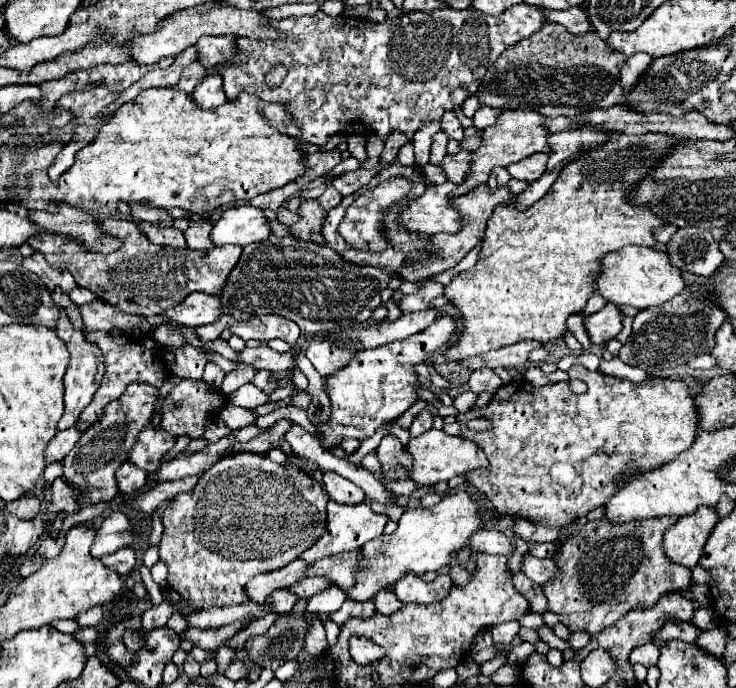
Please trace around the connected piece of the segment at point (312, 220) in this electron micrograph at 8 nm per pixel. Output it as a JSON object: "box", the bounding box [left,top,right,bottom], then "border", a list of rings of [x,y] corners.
{"box":[286,200,326,244],"border":[[[306,200],[300,204],[296,210],[300,220],[292,226],[286,226],[296,238],[306,240],[306,242],[316,242],[316,244],[326,244],[322,236],[322,224],[326,220],[326,210],[318,204],[318,200]]]}

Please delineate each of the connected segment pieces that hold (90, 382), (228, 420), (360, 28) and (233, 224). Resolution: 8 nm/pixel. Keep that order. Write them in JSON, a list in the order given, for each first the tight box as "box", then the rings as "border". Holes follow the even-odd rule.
[{"box":[54,310,104,430],"border":[[[64,310],[60,312],[54,332],[60,340],[64,340],[64,344],[68,346],[68,352],[70,352],[70,362],[68,362],[68,368],[64,374],[64,414],[58,422],[58,430],[68,430],[78,422],[82,408],[86,408],[86,404],[90,404],[94,392],[98,390],[98,384],[102,382],[102,376],[104,376],[104,364],[102,364],[102,352],[98,352],[98,348],[94,348],[94,344],[86,342],[82,332],[74,330],[72,324],[68,324],[68,316]]]},{"box":[219,404,257,430],"border":[[[230,404],[222,409],[219,417],[230,430],[247,427],[257,418],[252,411]]]},{"box":[220,4,548,146],"border":[[[516,4],[498,16],[488,16],[480,10],[440,8],[432,12],[410,12],[394,20],[384,20],[382,24],[374,24],[364,18],[350,18],[344,14],[332,18],[320,10],[312,16],[272,20],[270,26],[280,30],[286,38],[250,40],[238,36],[234,42],[236,56],[230,62],[234,70],[228,66],[222,68],[220,74],[224,78],[228,100],[236,98],[240,92],[250,92],[258,94],[266,102],[288,104],[294,122],[280,124],[278,130],[310,144],[324,146],[334,134],[376,134],[384,140],[392,134],[392,130],[400,130],[412,138],[426,122],[440,120],[444,112],[458,108],[466,98],[474,96],[480,80],[486,74],[486,68],[494,64],[494,60],[506,48],[514,46],[522,38],[532,36],[546,22],[548,18],[544,16],[542,8],[526,4]],[[276,64],[284,64],[288,68],[288,76],[280,88],[270,90],[264,84],[264,76]]]},{"box":[210,206,270,246],"border":[[[254,206],[228,208],[220,216],[220,220],[214,222],[214,228],[210,232],[210,240],[214,246],[224,246],[224,244],[246,246],[252,242],[266,240],[266,236],[270,236],[266,216],[262,210]]]}]

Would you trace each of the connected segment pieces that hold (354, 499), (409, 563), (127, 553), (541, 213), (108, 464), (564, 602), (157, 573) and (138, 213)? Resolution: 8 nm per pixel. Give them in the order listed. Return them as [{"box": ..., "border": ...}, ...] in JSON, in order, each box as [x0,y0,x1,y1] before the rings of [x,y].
[{"box":[322,472,364,506],"border":[[[324,472],[322,476],[322,484],[324,484],[324,490],[328,492],[328,496],[338,502],[338,504],[350,504],[350,506],[356,506],[360,502],[364,502],[364,492],[362,488],[358,488],[356,484],[352,484],[350,480],[338,476],[336,472]]]},{"box":[344,492,482,602],"border":[[[466,492],[446,496],[432,508],[406,508],[394,534],[382,534],[360,548],[366,560],[366,568],[356,574],[356,582],[352,588],[344,590],[346,596],[356,602],[366,602],[372,600],[380,590],[392,588],[410,572],[416,576],[422,576],[424,572],[438,572],[450,562],[452,552],[458,552],[466,546],[468,536],[472,536],[472,532],[476,532],[476,528],[480,526],[482,522],[478,516],[478,506]]]},{"box":[100,548,134,576],"border":[[[122,548],[110,556],[102,556],[100,560],[102,564],[114,566],[114,570],[118,570],[120,576],[126,576],[134,570],[134,550],[132,548]]]},{"box":[444,134,676,360],"border":[[[612,134],[610,140],[596,148],[596,150],[590,150],[586,152],[584,156],[580,156],[578,160],[570,162],[558,176],[558,180],[554,182],[554,186],[548,190],[548,194],[544,198],[540,198],[536,204],[532,204],[530,208],[526,210],[516,210],[516,208],[506,208],[506,206],[498,206],[494,210],[494,214],[490,216],[488,220],[488,226],[486,226],[486,236],[482,240],[482,248],[480,248],[480,254],[478,254],[478,262],[470,268],[470,270],[464,270],[460,274],[456,274],[452,278],[450,284],[444,286],[444,296],[460,310],[460,316],[464,318],[464,328],[462,328],[462,334],[458,338],[458,342],[454,346],[450,346],[444,356],[446,360],[460,360],[460,358],[470,358],[470,356],[478,356],[478,354],[484,354],[484,352],[490,352],[490,350],[496,350],[496,348],[502,348],[502,346],[508,346],[508,344],[516,344],[516,342],[522,342],[522,340],[538,340],[538,342],[550,342],[550,340],[556,340],[560,338],[564,332],[566,332],[566,318],[574,312],[580,312],[584,310],[588,298],[592,296],[592,292],[596,292],[596,284],[594,284],[594,274],[600,272],[600,258],[612,250],[620,250],[622,246],[628,246],[628,244],[636,244],[636,246],[654,246],[656,240],[652,236],[652,230],[656,226],[662,226],[666,224],[662,218],[654,216],[648,208],[638,208],[638,206],[630,206],[628,204],[628,188],[634,188],[634,184],[638,184],[646,174],[648,170],[658,164],[658,158],[662,158],[666,154],[666,148],[670,148],[670,144],[676,144],[676,138],[672,136],[666,136],[666,134],[642,134],[642,136],[636,136],[636,134]]]},{"box":[62,384,156,508],"border":[[[130,384],[126,392],[106,406],[106,412],[94,428],[90,428],[76,446],[64,458],[64,472],[62,480],[74,486],[82,498],[78,500],[80,508],[94,506],[100,502],[110,502],[118,494],[118,486],[114,484],[114,472],[126,462],[126,452],[134,446],[138,432],[142,426],[152,418],[154,402],[156,402],[156,388],[150,384]]]},{"box":[542,516,690,634],"border":[[[662,516],[662,518],[646,518],[646,520],[632,520],[630,524],[610,524],[606,518],[586,522],[578,536],[564,538],[558,544],[558,550],[554,552],[552,560],[558,566],[558,576],[542,584],[542,590],[548,600],[548,610],[560,616],[560,622],[570,632],[588,632],[598,634],[604,628],[616,624],[630,608],[650,608],[658,602],[660,596],[668,592],[676,592],[680,588],[686,588],[690,584],[690,570],[682,566],[668,564],[664,552],[662,552],[662,536],[664,532],[674,526],[678,516]]]},{"box":[151,560,168,588],"border":[[[159,560],[151,569],[152,578],[154,581],[161,587],[161,588],[167,588],[167,575],[168,575],[168,569],[166,564],[162,562],[162,560]]]},{"box":[130,204,172,226],"border":[[[130,204],[130,216],[134,220],[142,220],[142,222],[150,222],[154,226],[172,226],[172,218],[166,214],[166,210],[162,208],[152,208],[148,204]]]}]

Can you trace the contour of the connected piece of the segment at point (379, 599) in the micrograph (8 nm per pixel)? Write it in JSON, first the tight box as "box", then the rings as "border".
{"box":[374,592,402,616],"border":[[[380,592],[374,598],[374,604],[376,604],[376,612],[384,614],[384,616],[390,616],[402,608],[402,602],[392,592]]]}

